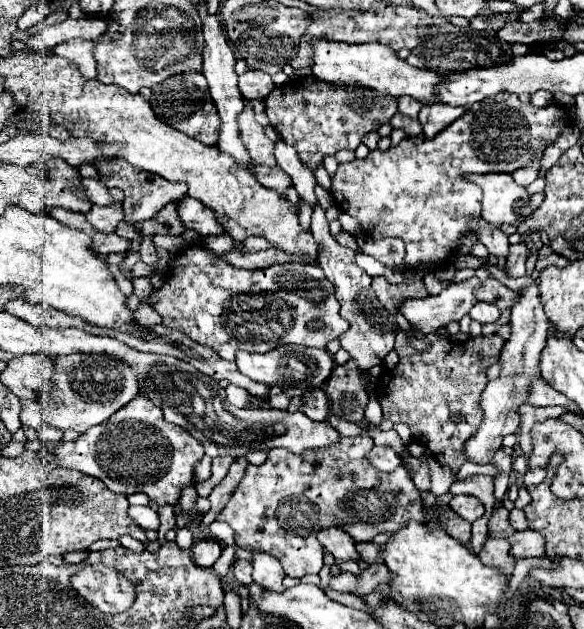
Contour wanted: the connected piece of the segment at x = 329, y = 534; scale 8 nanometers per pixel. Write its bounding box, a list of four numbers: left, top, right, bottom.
[317,527,359,561]

